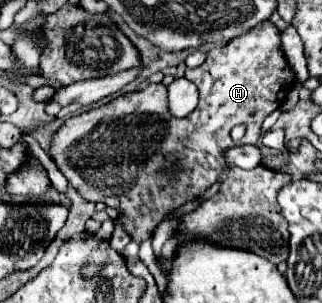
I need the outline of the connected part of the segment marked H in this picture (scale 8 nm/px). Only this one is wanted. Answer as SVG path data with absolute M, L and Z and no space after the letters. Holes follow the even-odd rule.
M265 20L259 24L259 28L253 28L251 32L231 40L223 48L209 50L207 60L197 68L187 68L185 78L195 82L199 88L199 106L185 118L175 118L169 112L167 86L159 82L149 84L145 90L123 94L95 110L71 116L51 138L49 156L67 178L69 186L73 186L87 202L103 202L111 208L117 208L117 222L137 244L143 244L151 238L155 224L159 224L167 212L199 198L217 182L217 178L221 178L227 168L225 152L237 144L229 136L231 128L235 124L247 124L241 144L257 144L261 136L261 122L283 104L289 90L297 84L295 70L289 66L289 60L281 48L281 30L271 20ZM175 160L179 160L183 168L179 178L169 180L157 174L163 166L169 168Z

